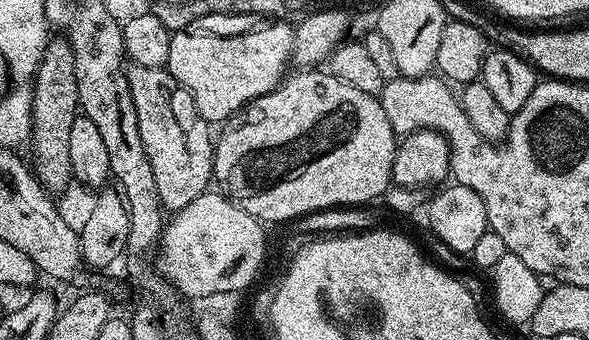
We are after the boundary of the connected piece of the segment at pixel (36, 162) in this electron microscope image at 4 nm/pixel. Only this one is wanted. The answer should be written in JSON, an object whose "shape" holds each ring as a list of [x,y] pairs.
{"shape":[[[55,35],[48,40],[39,70],[35,73],[31,92],[30,164],[40,184],[48,194],[59,195],[73,180],[69,163],[69,131],[79,109],[77,95],[77,65],[73,47],[66,36]]]}

